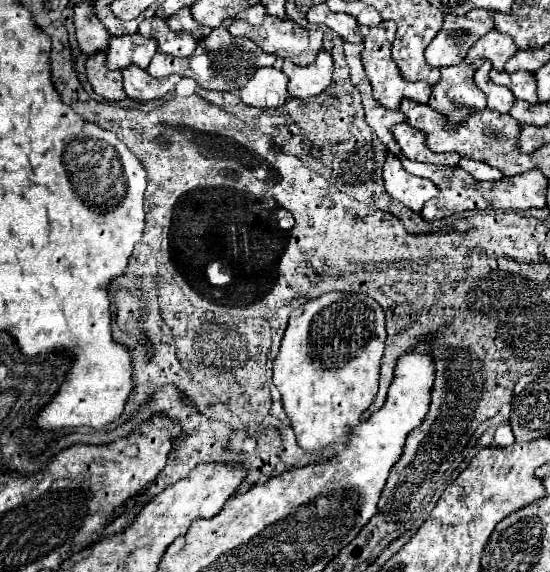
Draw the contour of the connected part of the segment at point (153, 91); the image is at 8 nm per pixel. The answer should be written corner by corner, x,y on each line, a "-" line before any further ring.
128,66
122,70
122,74
124,74
124,92
138,102
150,102
150,100
164,98
168,92
174,90
176,82
180,80
180,76
176,74
160,80
160,78
150,76
146,70
138,66

